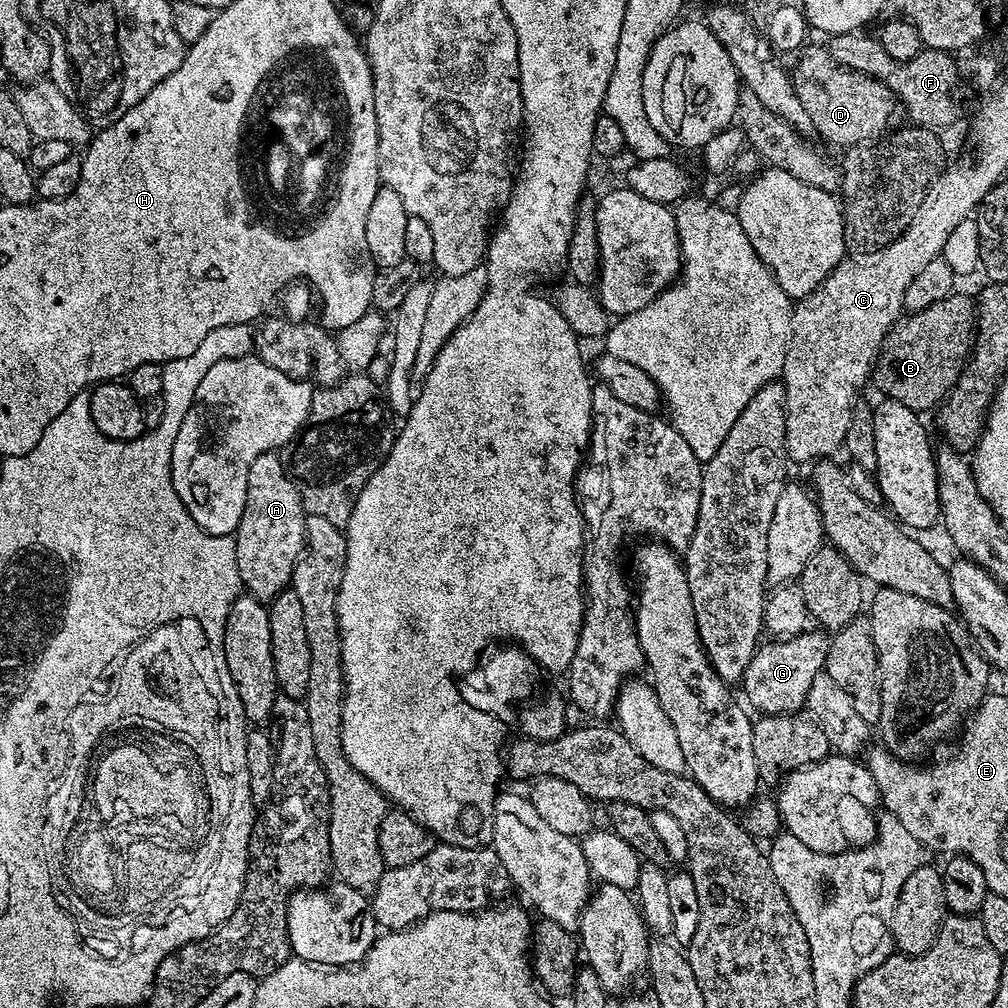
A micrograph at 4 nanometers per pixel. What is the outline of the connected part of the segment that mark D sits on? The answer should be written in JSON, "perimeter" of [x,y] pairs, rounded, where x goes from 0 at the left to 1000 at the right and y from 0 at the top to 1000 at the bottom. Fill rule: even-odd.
{"perimeter":[[[801,43],[791,58],[785,72],[789,92],[795,98],[796,105],[803,110],[809,132],[819,140],[834,147],[845,146],[863,131],[867,133],[867,121],[871,123],[871,129],[875,129],[878,121],[887,115],[889,99],[885,91],[873,79],[858,71],[847,70],[830,63],[818,45]]]}

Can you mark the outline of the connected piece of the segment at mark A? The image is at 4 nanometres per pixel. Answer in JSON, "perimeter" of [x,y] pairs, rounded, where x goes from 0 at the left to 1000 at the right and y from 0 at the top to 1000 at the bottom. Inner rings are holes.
{"perimeter":[[[277,447],[256,450],[248,462],[244,502],[234,523],[234,557],[238,578],[259,597],[269,597],[291,578],[294,560],[303,549],[305,515],[302,494]]]}

